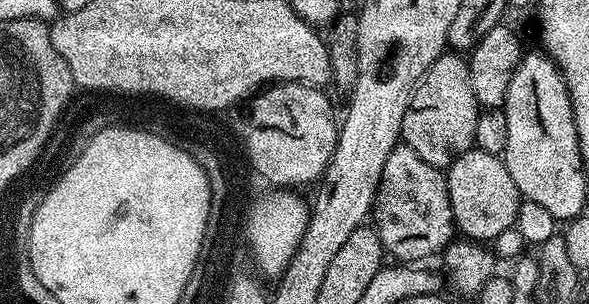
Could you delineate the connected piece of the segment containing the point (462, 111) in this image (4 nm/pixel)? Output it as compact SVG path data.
M445 51L430 66L430 70L426 70L412 91L406 118L402 118L400 139L430 166L447 170L459 156L474 147L474 125L478 123L481 111L474 98L474 86L470 86L467 59L455 51Z

